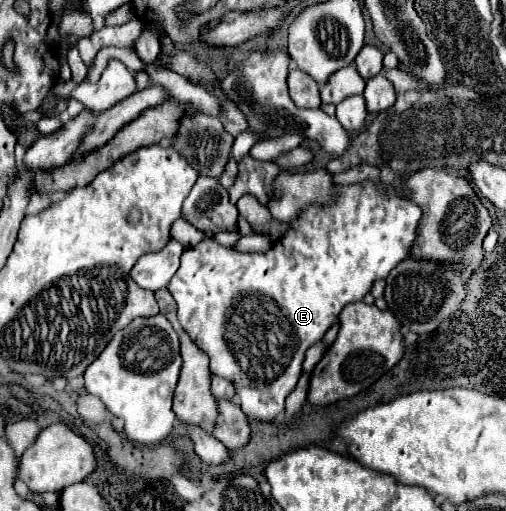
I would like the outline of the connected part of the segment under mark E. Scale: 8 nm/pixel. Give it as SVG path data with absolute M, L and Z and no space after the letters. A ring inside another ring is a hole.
M362 183L362 185L350 185L350 187L336 187L338 199L334 205L326 205L326 207L310 207L306 213L302 213L296 221L292 221L290 225L294 227L292 233L288 233L286 237L278 239L274 243L274 247L268 253L236 253L230 247L222 247L212 239L202 241L200 245L186 249L182 253L182 263L180 269L176 271L176 275L172 277L172 281L168 283L168 291L172 293L176 305L178 305L178 321L184 327L184 331L190 335L190 339L210 357L210 371L212 375L224 377L228 381L232 381L236 395L238 395L238 403L242 407L242 411L248 417L254 417L262 423L270 423L274 421L278 415L284 413L284 401L290 395L290 391L294 391L298 379L300 379L300 371L302 371L302 363L304 363L304 353L308 351L308 347L312 347L318 339L324 337L324 333L330 329L330 325L334 323L334 319L338 317L338 313L352 301L362 301L362 297L370 291L372 283L376 279L384 279L402 259L408 257L408 247L412 245L414 237L416 237L416 225L420 221L420 207L412 201L406 201L402 197L396 195L382 195L380 191L376 191L374 183Z

